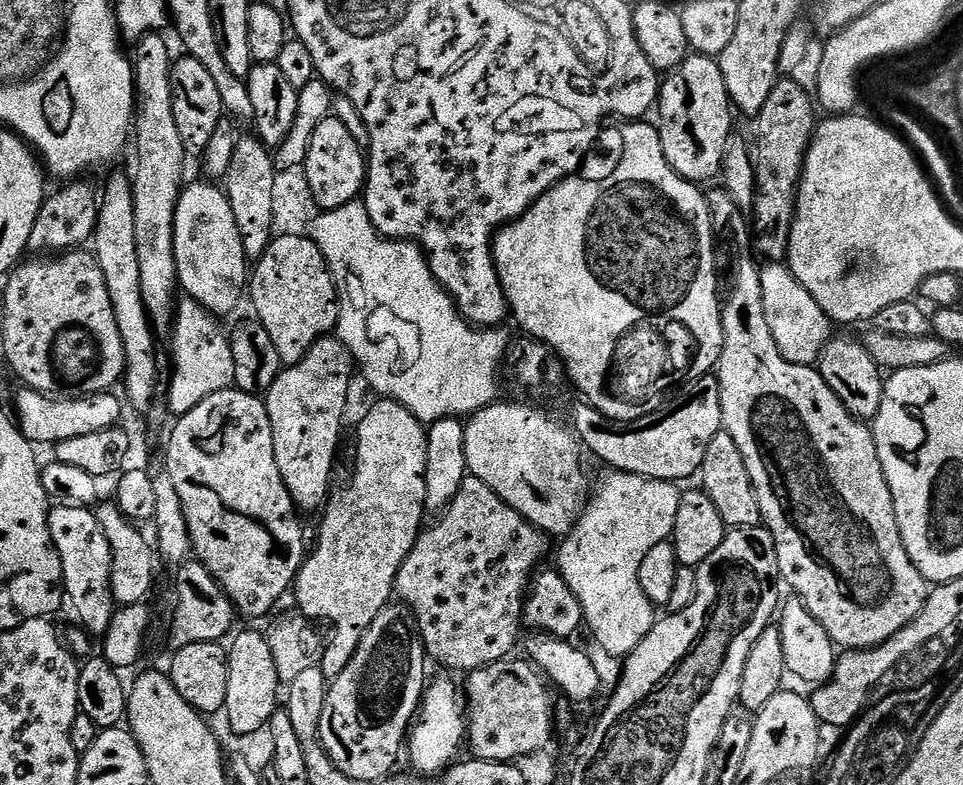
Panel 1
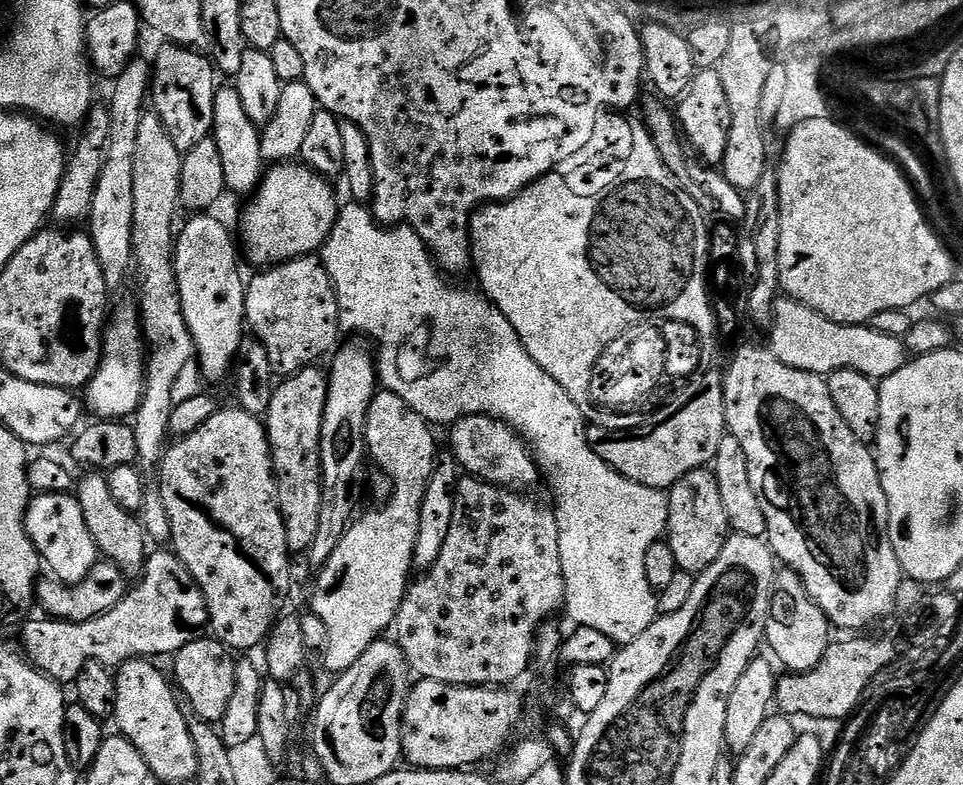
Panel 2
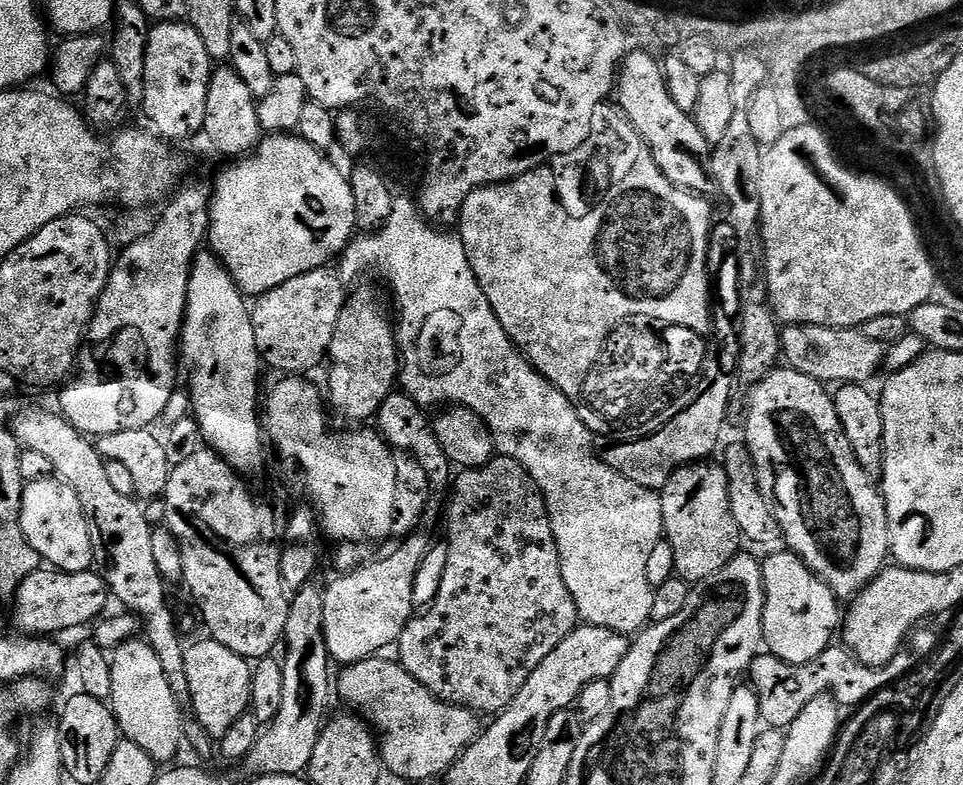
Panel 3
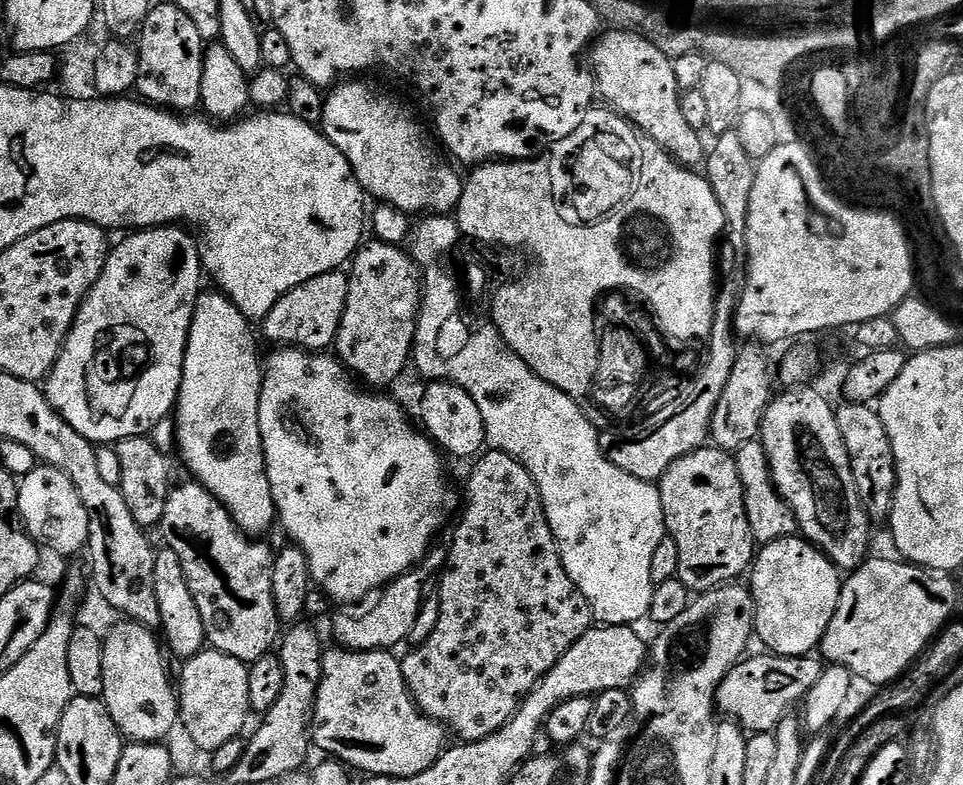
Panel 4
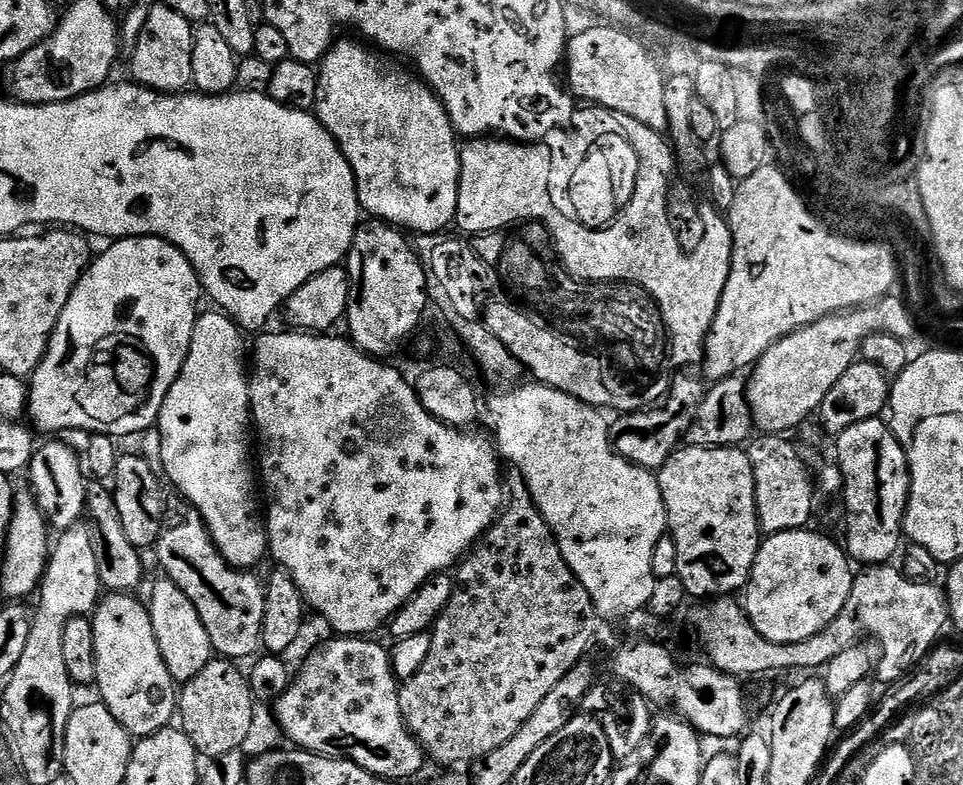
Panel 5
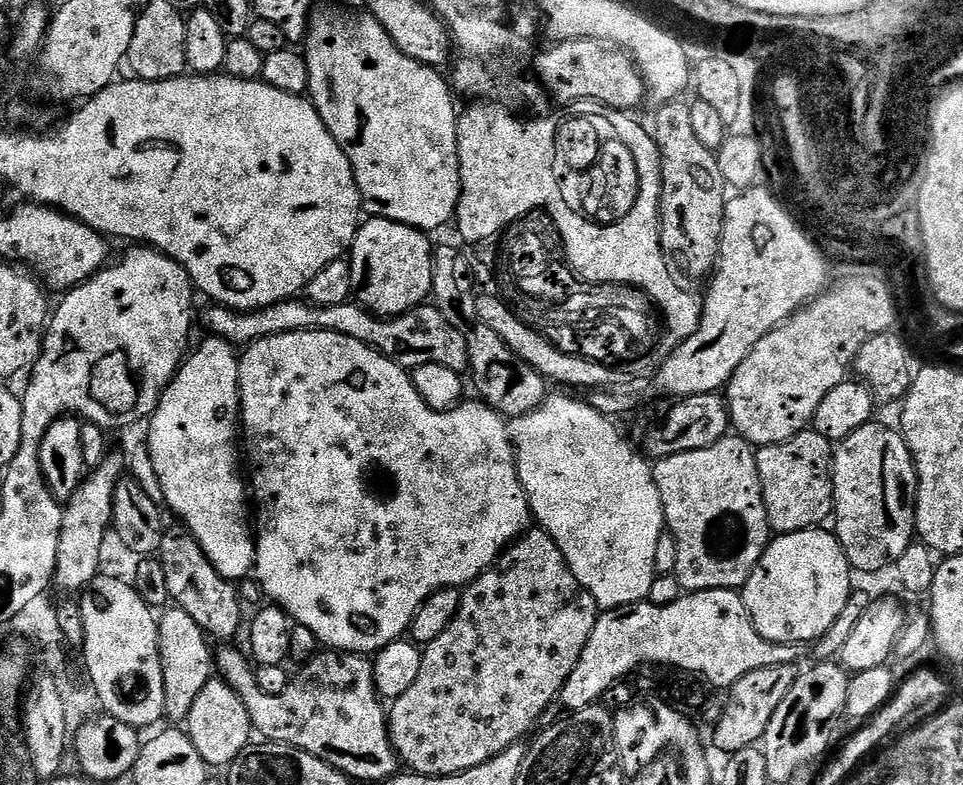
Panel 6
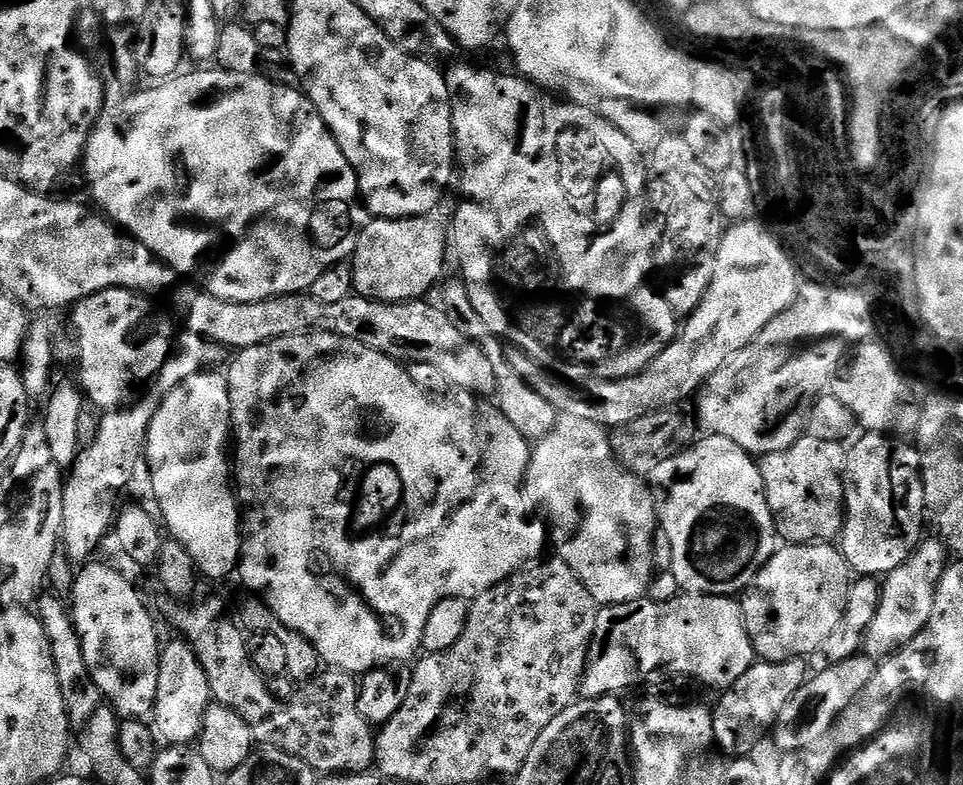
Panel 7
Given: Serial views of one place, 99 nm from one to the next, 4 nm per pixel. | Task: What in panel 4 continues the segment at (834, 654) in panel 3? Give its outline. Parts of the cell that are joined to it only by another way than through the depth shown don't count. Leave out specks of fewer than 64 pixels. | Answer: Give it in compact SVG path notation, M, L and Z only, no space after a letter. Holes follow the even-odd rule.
M812 654L807 656L763 655L749 655L747 658L741 659L740 663L735 664L726 674L726 678L722 678L720 688L716 691L717 709L725 717L735 718L740 727L748 734L757 732L775 733L779 723L793 711L792 707L795 704L797 707L803 701L804 697L808 695L808 691L814 686L814 682L818 682L818 678L825 670L825 665Z

